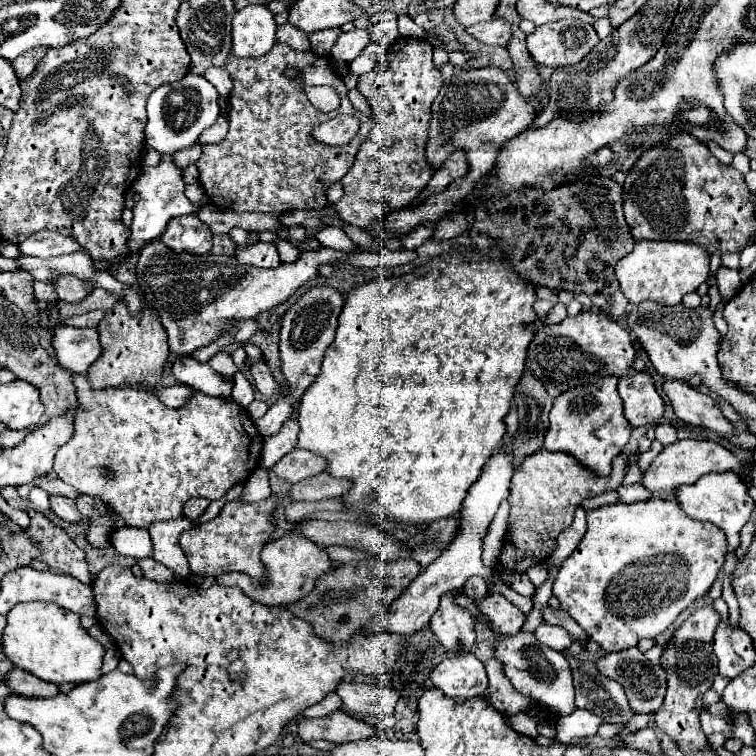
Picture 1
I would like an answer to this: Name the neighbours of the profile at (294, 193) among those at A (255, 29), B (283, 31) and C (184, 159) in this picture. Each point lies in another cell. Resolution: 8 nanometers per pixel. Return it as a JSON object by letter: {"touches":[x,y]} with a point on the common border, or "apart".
{"A":{"touches":[253,56]},"B":{"touches":[290,46]},"C":{"touches":[200,153]}}

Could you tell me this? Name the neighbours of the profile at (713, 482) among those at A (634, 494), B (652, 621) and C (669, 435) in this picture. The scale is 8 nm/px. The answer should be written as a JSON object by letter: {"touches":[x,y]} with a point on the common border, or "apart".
{"A":"apart","B":{"touches":[703,520]},"C":"apart"}

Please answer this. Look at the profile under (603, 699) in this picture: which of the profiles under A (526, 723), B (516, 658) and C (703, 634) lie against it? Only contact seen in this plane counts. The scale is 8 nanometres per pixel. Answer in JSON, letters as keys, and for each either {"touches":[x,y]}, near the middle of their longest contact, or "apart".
{"A":"apart","B":{"touches":[573,688]},"C":"apart"}

